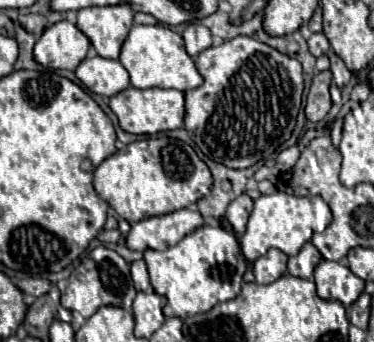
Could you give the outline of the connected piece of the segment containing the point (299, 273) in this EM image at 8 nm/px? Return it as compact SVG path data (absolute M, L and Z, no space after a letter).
M306 243L306 247L302 247L302 251L296 257L288 259L288 273L294 277L310 279L320 261L322 261L320 251L312 243Z

